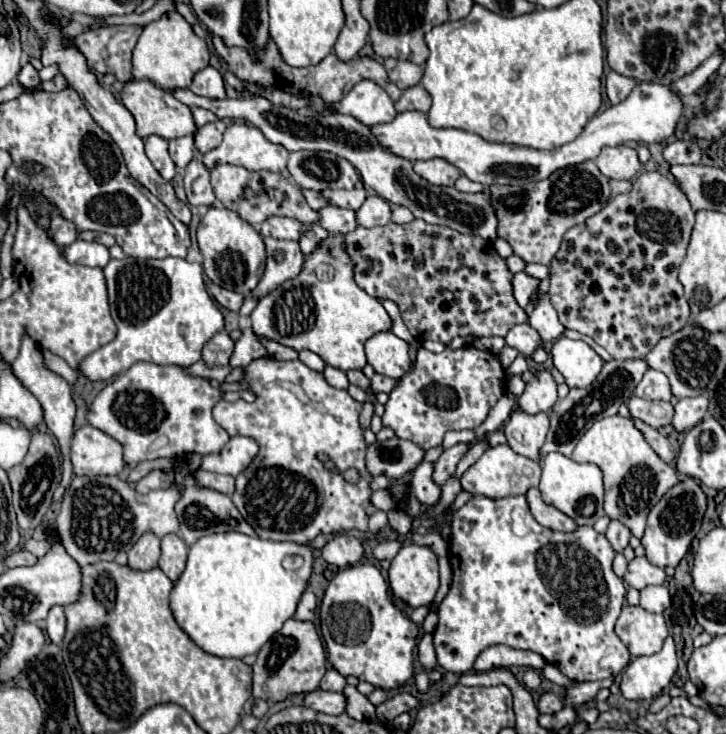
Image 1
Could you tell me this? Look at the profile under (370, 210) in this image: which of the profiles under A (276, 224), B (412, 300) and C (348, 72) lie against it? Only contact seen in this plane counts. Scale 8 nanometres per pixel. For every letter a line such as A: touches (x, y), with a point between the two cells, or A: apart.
A: apart
B: touches (374, 226)
C: apart

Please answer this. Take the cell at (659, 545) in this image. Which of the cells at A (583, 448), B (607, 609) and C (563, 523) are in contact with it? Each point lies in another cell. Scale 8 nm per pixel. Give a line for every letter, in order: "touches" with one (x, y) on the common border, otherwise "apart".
A: touches (653, 505)
B: apart
C: apart

